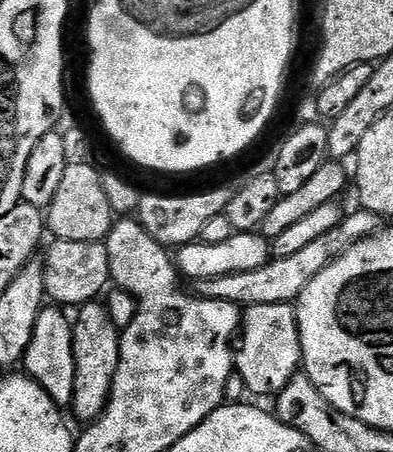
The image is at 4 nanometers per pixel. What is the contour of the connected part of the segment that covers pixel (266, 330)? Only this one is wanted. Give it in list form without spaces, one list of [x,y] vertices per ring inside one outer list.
[[[291,303],[245,307],[240,327],[240,349],[234,356],[237,377],[254,394],[276,396],[302,366],[298,311]]]

